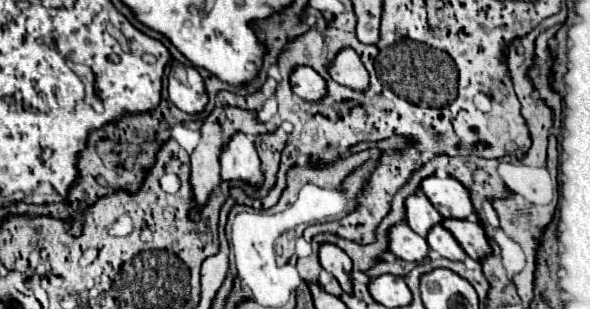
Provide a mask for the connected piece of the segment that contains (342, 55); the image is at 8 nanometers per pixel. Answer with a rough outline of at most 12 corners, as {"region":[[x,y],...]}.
{"region":[[351,47],[337,51],[327,71],[333,81],[365,89],[369,75]]}

